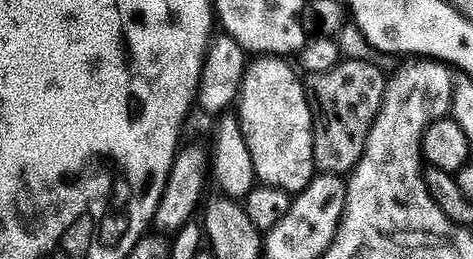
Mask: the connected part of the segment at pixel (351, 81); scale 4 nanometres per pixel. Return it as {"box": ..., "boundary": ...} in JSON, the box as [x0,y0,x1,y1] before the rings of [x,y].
{"box":[305,59,387,174],"boundary":[[[343,59],[332,70],[324,74],[309,74],[305,77],[306,97],[310,113],[314,119],[314,167],[322,174],[349,174],[358,167],[368,142],[368,134],[372,130],[373,122],[368,120],[374,108],[381,108],[376,104],[384,102],[387,83],[387,73],[382,73],[376,65],[370,64],[369,59]]]}

